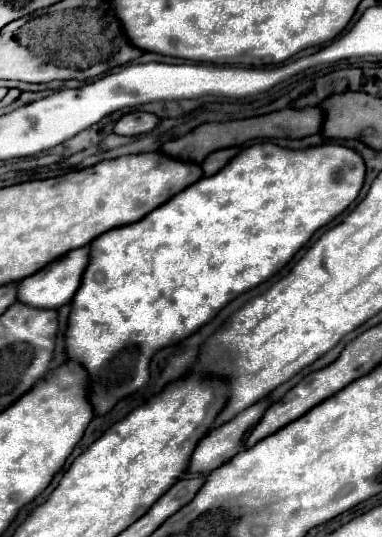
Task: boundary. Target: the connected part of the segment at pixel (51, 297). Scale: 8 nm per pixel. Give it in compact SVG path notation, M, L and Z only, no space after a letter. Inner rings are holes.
M88 246L68 252L64 256L64 260L60 258L60 260L44 266L40 272L24 278L18 284L18 300L24 304L30 304L30 306L36 306L36 308L60 308L64 304L68 304L74 298L74 294L82 282L82 274L88 266L88 260L90 260L90 248Z

